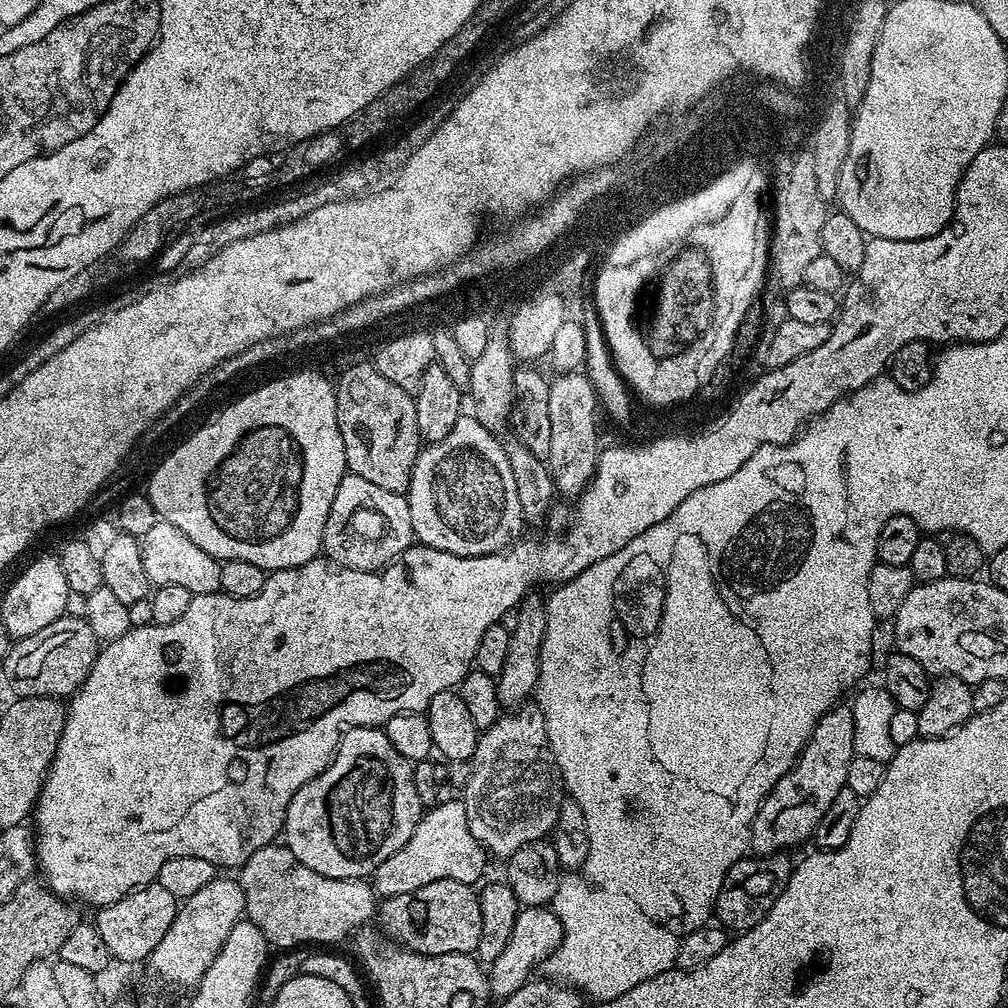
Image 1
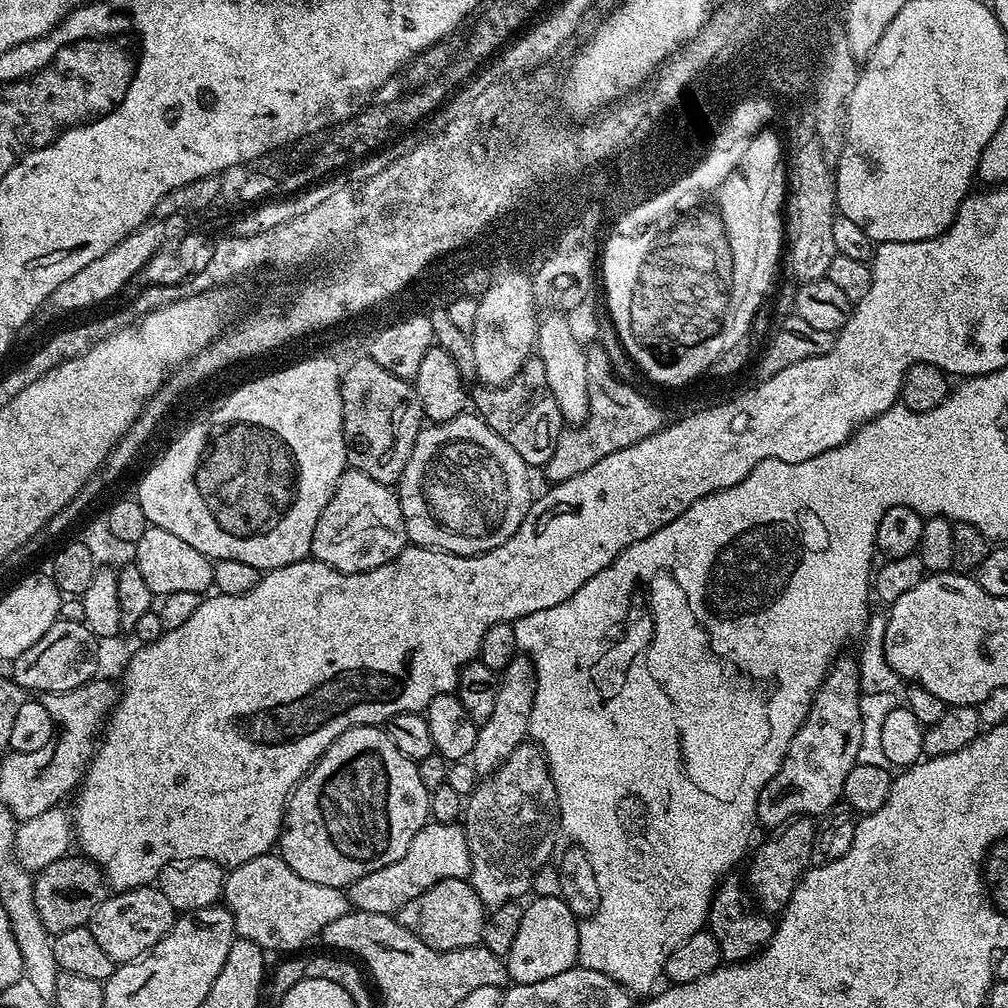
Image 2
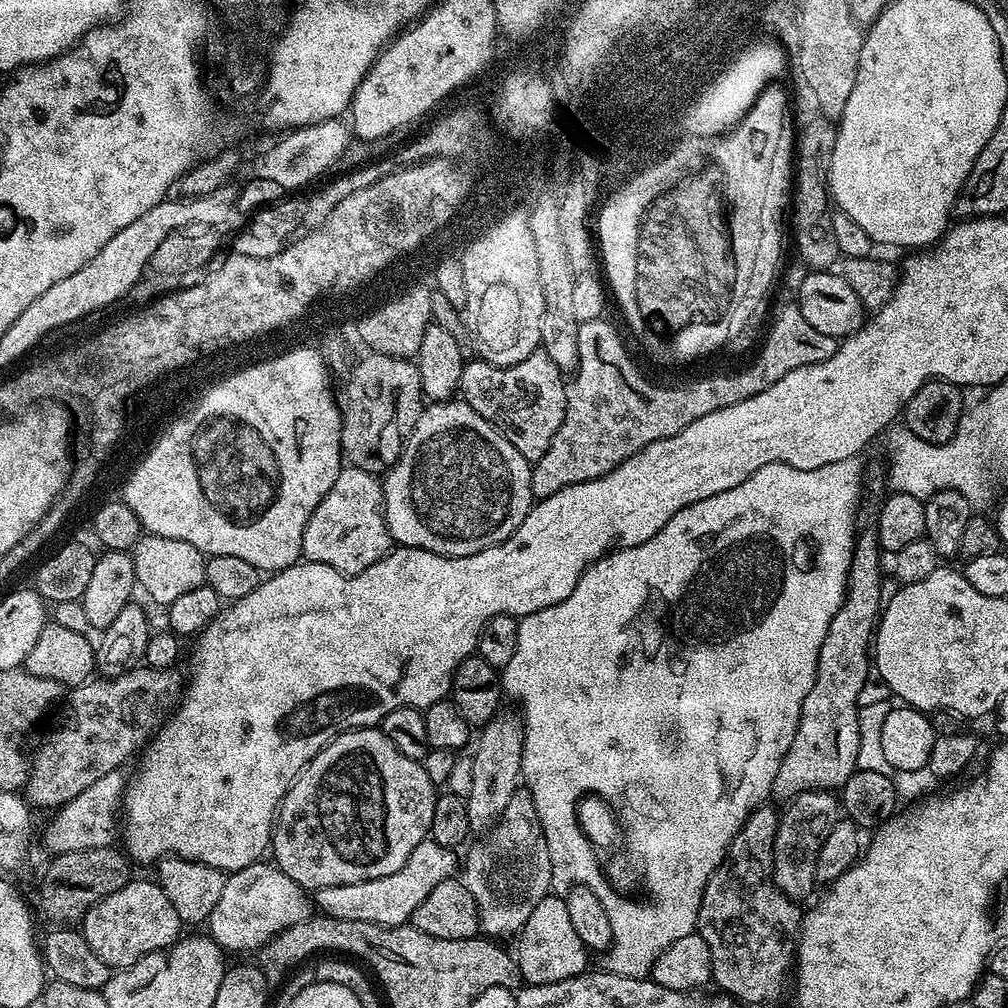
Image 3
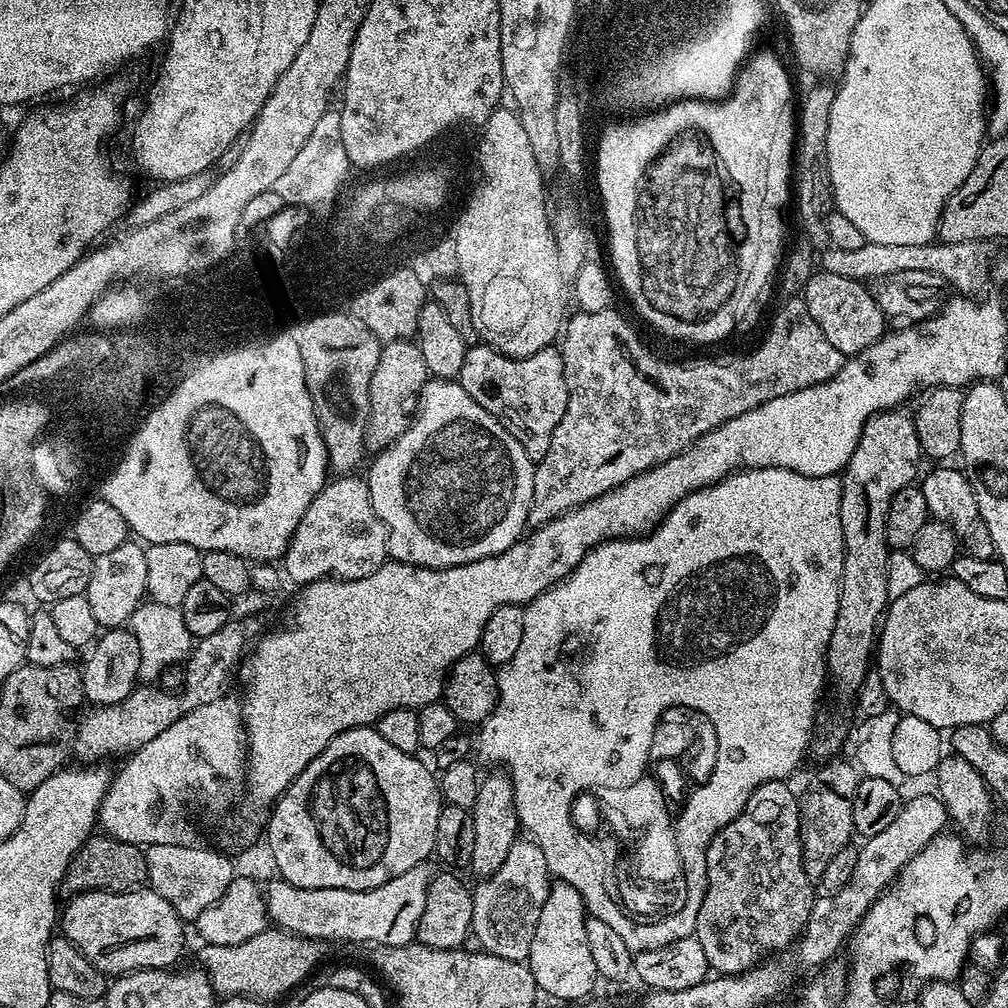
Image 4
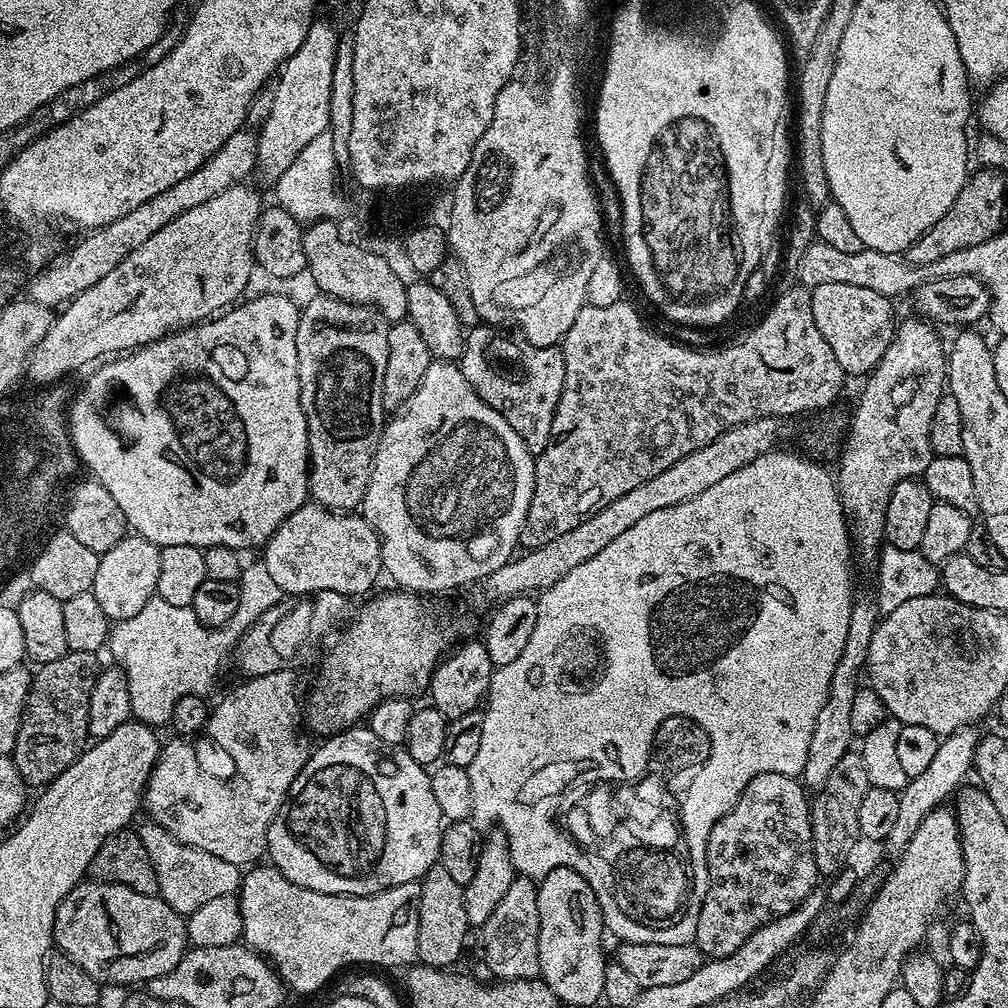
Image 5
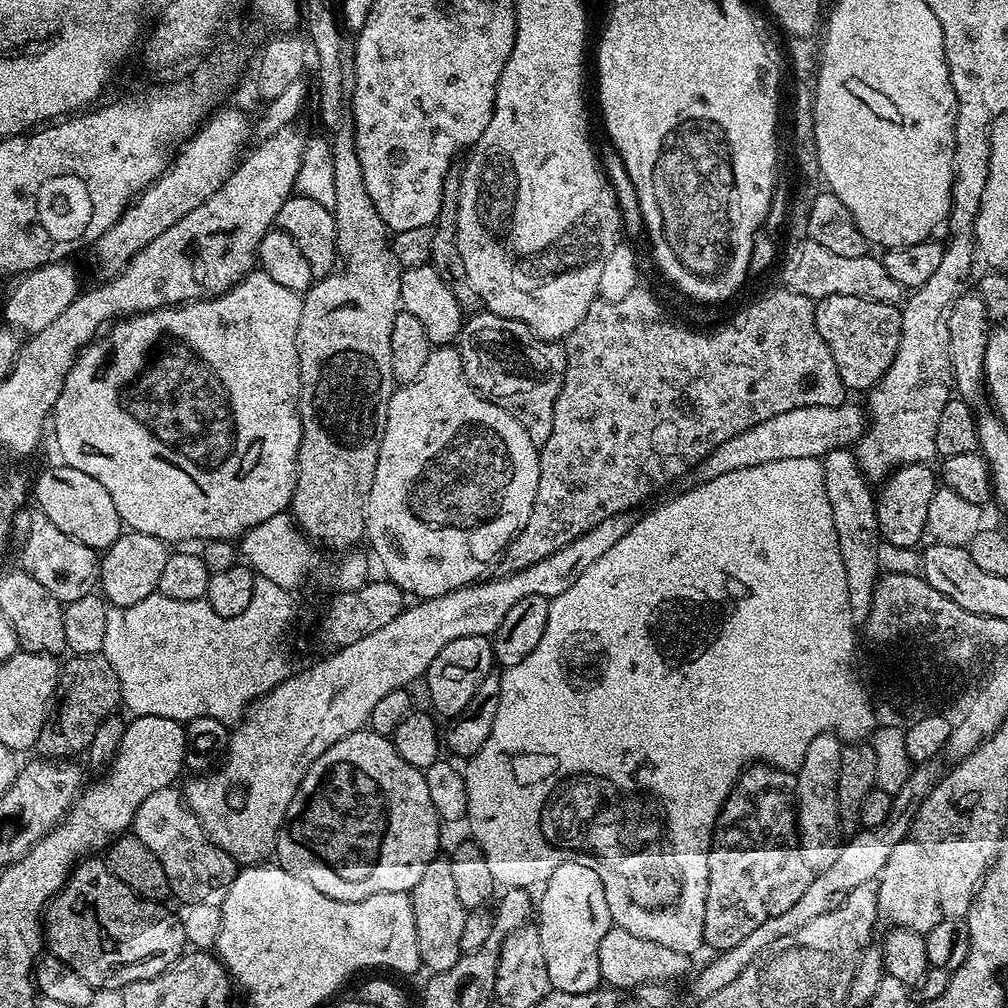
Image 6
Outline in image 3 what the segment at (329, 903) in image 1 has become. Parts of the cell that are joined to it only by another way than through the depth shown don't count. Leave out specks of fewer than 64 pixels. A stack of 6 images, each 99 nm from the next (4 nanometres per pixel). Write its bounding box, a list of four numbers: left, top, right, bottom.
[207,862,310,953]

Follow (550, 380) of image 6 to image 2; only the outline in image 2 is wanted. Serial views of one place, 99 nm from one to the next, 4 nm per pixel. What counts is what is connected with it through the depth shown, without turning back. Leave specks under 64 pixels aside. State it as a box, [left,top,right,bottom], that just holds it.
[470,358,566,466]

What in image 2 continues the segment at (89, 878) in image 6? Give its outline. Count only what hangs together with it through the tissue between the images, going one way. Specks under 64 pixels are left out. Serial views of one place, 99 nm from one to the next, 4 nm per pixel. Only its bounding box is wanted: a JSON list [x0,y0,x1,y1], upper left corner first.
[90,887,177,965]

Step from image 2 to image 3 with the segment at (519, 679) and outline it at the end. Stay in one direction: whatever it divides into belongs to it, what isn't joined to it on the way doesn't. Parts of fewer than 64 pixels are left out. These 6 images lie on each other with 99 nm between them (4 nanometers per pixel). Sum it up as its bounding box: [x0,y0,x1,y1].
[468,714,524,830]

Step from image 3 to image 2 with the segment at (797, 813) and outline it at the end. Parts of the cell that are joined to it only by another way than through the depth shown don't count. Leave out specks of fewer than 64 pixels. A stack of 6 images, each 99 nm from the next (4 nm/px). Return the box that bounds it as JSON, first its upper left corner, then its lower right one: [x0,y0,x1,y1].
[746,816,816,914]

